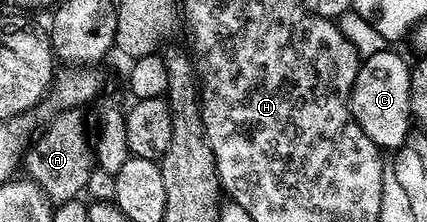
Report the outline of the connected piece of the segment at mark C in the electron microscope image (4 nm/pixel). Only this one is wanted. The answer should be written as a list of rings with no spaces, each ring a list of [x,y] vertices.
[[[377,50],[370,58],[366,57],[362,61],[355,76],[351,99],[353,116],[363,128],[363,132],[367,132],[367,136],[371,136],[371,140],[375,140],[375,144],[385,152],[400,150],[411,133],[410,69],[410,63],[405,63],[395,51]]]

